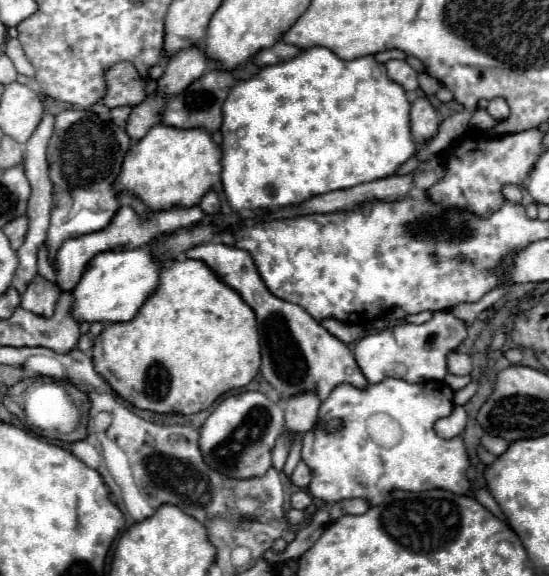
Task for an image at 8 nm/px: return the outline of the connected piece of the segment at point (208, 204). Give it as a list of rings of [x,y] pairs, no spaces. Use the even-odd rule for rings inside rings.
[[[214,191],[206,193],[206,195],[204,195],[204,199],[200,201],[200,209],[202,209],[204,213],[208,213],[208,215],[218,213],[218,211],[220,211],[220,201],[218,201],[218,195],[216,195]]]

